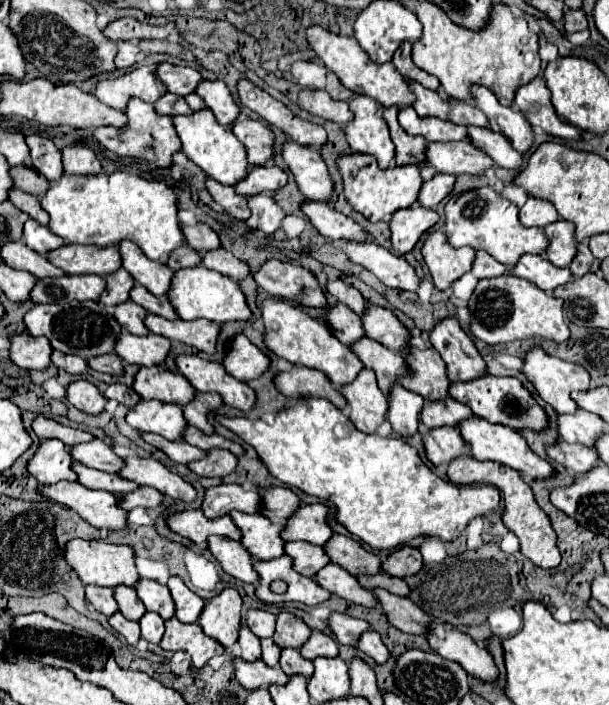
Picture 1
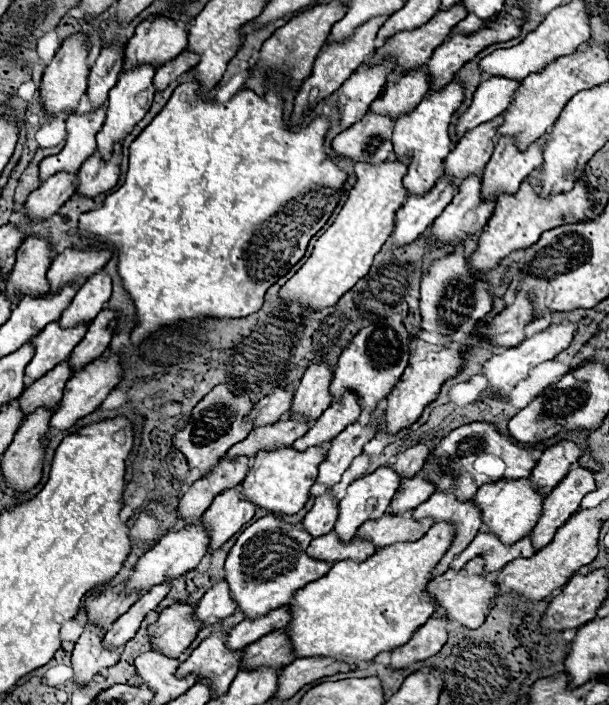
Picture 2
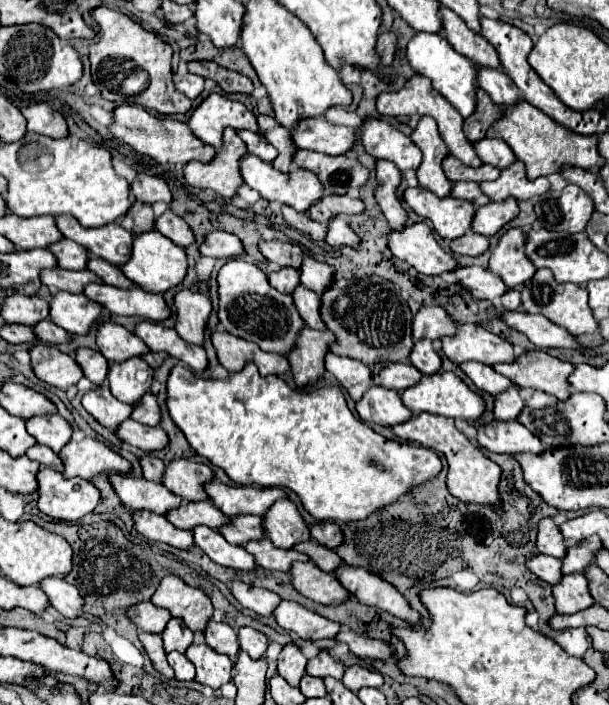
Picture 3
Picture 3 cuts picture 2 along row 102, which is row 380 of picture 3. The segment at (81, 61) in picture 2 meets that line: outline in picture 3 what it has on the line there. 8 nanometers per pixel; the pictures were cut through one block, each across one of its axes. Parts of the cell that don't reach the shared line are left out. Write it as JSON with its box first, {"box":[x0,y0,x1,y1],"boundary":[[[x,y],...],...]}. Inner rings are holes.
{"box":[30,342,84,390],"boundary":[[[36,342],[30,348],[30,356],[32,356],[34,374],[40,380],[44,380],[56,388],[68,390],[72,384],[76,384],[84,376],[80,366],[76,364],[76,360],[70,358],[68,354],[60,352],[56,346]]]}

